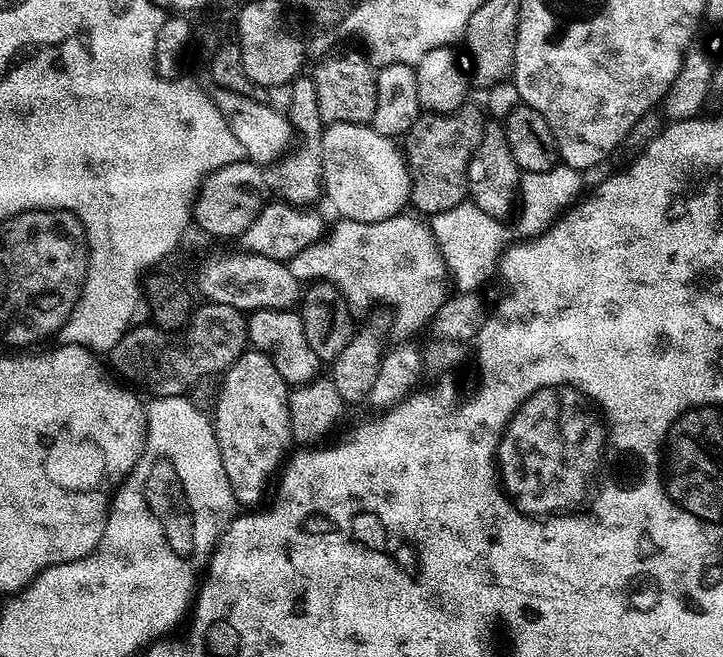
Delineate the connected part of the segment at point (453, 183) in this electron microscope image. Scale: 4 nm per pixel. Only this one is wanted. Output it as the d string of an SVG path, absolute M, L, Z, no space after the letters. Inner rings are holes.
M422 114L402 137L402 151L412 176L410 204L425 217L437 216L440 212L465 203L468 196L468 167L476 152L478 132L468 124L460 128L460 118L456 114Z

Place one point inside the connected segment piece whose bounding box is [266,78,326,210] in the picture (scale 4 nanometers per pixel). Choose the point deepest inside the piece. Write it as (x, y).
(298, 179)

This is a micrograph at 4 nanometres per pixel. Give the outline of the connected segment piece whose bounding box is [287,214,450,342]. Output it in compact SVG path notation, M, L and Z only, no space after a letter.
M408 215L386 218L382 222L337 219L329 232L327 229L320 239L300 248L298 254L287 261L288 269L302 282L335 286L353 313L360 314L379 304L389 308L397 341L411 341L415 332L435 321L438 310L450 295L450 277L431 227L419 215Z

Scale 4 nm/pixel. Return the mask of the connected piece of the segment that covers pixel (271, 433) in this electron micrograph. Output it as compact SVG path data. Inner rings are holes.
M245 350L221 380L224 381L216 400L214 427L218 450L222 450L222 466L226 466L226 478L230 478L230 490L234 490L237 505L256 506L272 475L274 480L281 471L289 455L288 447L294 444L288 409L290 386L278 374L268 353L259 350Z

